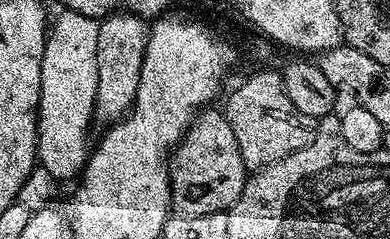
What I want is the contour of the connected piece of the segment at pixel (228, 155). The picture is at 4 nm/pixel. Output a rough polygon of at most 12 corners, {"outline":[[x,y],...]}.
{"outline":[[220,109],[198,113],[169,160],[182,214],[228,211],[247,171]]}

